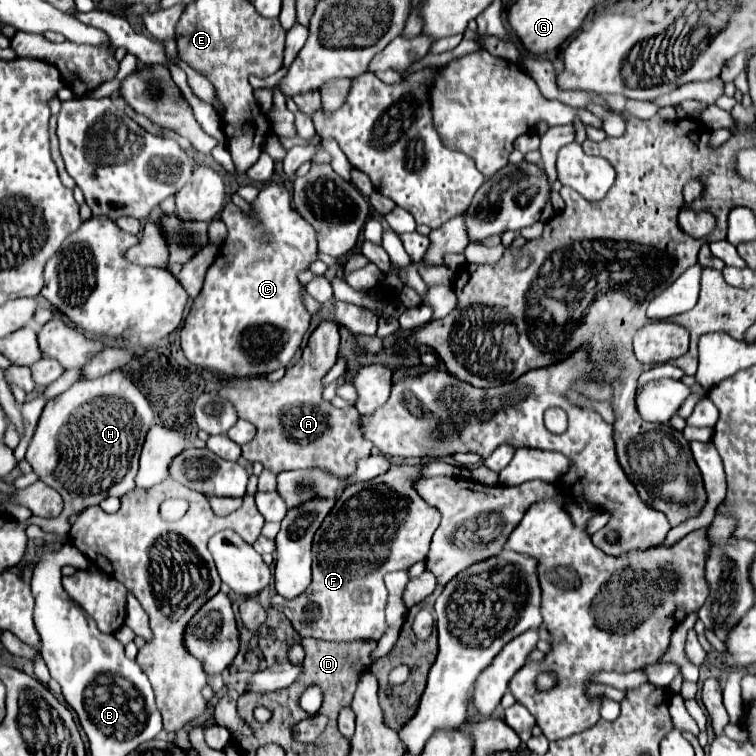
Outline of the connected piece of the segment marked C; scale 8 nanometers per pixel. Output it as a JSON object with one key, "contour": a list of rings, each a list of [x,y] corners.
{"contour":[[[268,185],[252,203],[254,217],[246,217],[234,203],[226,203],[220,219],[228,225],[228,237],[220,247],[220,255],[206,273],[204,287],[194,299],[194,305],[180,331],[184,355],[198,365],[208,365],[210,371],[228,377],[262,377],[280,367],[288,367],[294,359],[304,333],[310,327],[310,313],[302,305],[298,273],[316,261],[316,233],[300,213],[292,209],[290,193],[284,185]]]}

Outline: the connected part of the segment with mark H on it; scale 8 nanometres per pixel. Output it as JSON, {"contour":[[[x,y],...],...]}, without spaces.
{"contour":[[[120,369],[92,381],[78,381],[56,399],[50,399],[30,439],[26,459],[40,481],[62,495],[64,511],[60,521],[58,517],[32,517],[28,523],[36,523],[44,533],[66,537],[68,527],[62,527],[62,521],[70,521],[72,515],[98,505],[110,495],[122,497],[132,491],[138,457],[152,423],[150,403]]]}

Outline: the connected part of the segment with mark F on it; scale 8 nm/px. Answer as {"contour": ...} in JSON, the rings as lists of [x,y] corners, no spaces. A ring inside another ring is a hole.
{"contour":[[[392,465],[384,475],[378,475],[378,477],[374,477],[372,481],[354,481],[354,483],[350,483],[344,491],[342,491],[342,495],[338,497],[338,501],[336,501],[336,505],[334,505],[334,509],[332,509],[332,513],[328,513],[328,517],[324,519],[324,523],[320,525],[320,529],[316,531],[316,537],[314,537],[314,545],[312,545],[312,551],[314,551],[314,565],[312,565],[312,583],[306,587],[306,591],[300,595],[300,597],[296,597],[296,609],[292,611],[292,615],[290,615],[290,621],[294,621],[294,627],[298,629],[298,633],[300,633],[300,637],[314,637],[314,639],[326,639],[326,641],[380,641],[382,639],[382,635],[386,633],[386,617],[384,617],[384,605],[386,605],[386,597],[388,597],[388,589],[386,589],[386,585],[384,585],[384,575],[386,573],[390,573],[390,571],[400,571],[400,569],[404,569],[404,571],[408,571],[416,561],[424,561],[426,559],[426,555],[428,555],[428,549],[430,549],[430,541],[432,541],[432,535],[434,535],[434,531],[436,531],[436,527],[438,527],[438,523],[440,523],[440,513],[434,509],[434,507],[430,507],[420,495],[418,495],[418,491],[414,489],[414,481],[410,481],[410,477],[412,477],[412,465]],[[382,505],[384,507],[392,507],[392,509],[400,509],[400,517],[398,519],[394,519],[392,515],[390,515],[390,511],[388,513],[384,513],[384,509],[382,509]],[[396,521],[396,525],[394,525],[394,529],[392,529],[392,533],[390,533],[390,529],[388,529],[388,525],[390,523],[394,523]],[[382,527],[384,527],[384,531],[388,529],[388,539],[384,537],[382,539]]]}

